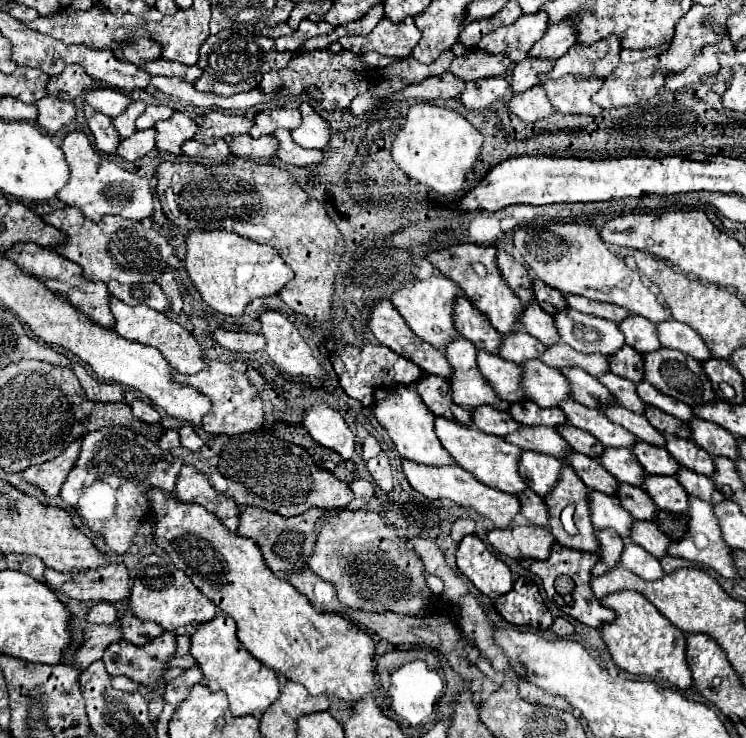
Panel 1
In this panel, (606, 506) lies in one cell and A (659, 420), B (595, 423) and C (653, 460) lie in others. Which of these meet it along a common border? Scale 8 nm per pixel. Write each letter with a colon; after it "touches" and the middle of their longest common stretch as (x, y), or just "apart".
A: apart
B: apart
C: apart

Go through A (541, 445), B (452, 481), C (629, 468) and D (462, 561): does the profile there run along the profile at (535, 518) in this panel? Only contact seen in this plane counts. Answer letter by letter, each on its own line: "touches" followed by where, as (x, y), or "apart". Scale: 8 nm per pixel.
A: apart
B: touches (519, 503)
C: apart
D: apart

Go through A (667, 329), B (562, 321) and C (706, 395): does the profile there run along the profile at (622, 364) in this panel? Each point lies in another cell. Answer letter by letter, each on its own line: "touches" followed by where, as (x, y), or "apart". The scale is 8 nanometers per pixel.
A: apart
B: touches (616, 351)
C: touches (642, 366)

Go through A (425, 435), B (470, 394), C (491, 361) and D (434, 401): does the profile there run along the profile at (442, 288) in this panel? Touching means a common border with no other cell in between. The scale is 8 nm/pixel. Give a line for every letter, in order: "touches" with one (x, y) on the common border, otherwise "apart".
A: apart
B: touches (449, 341)
C: apart
D: apart

